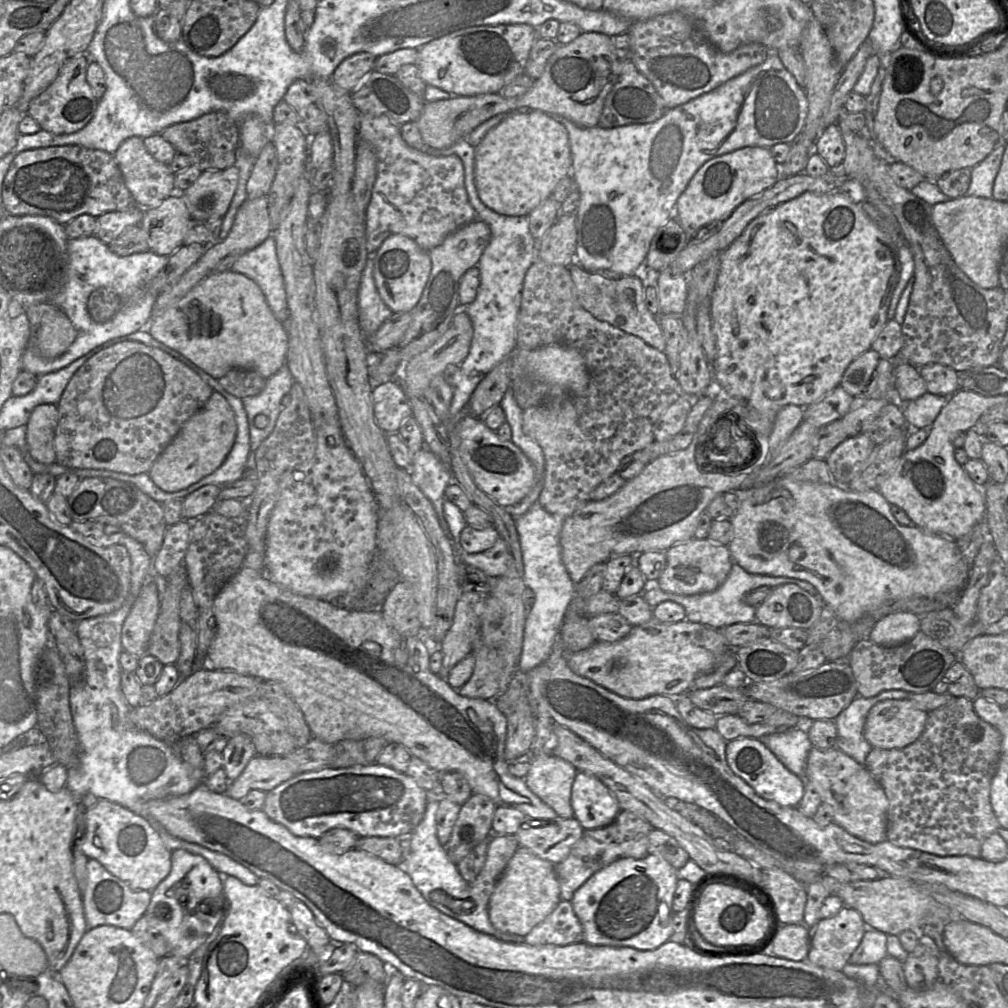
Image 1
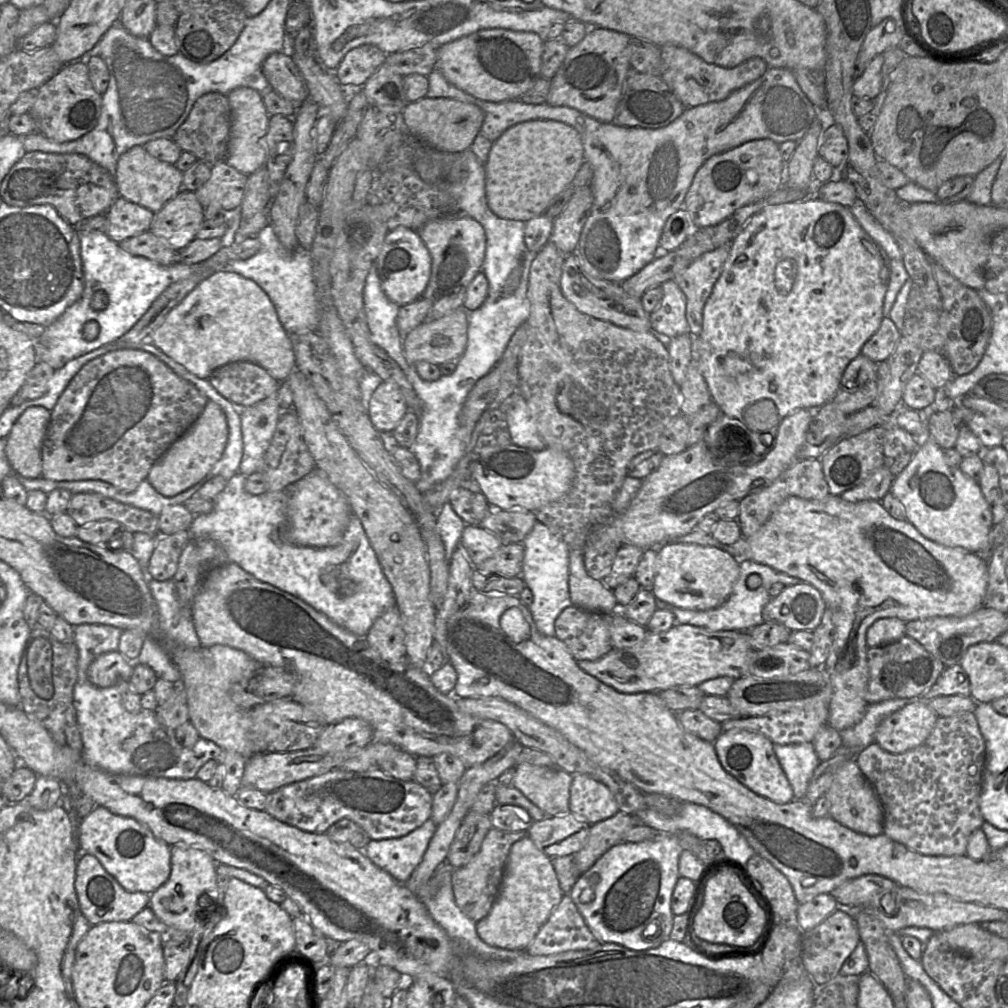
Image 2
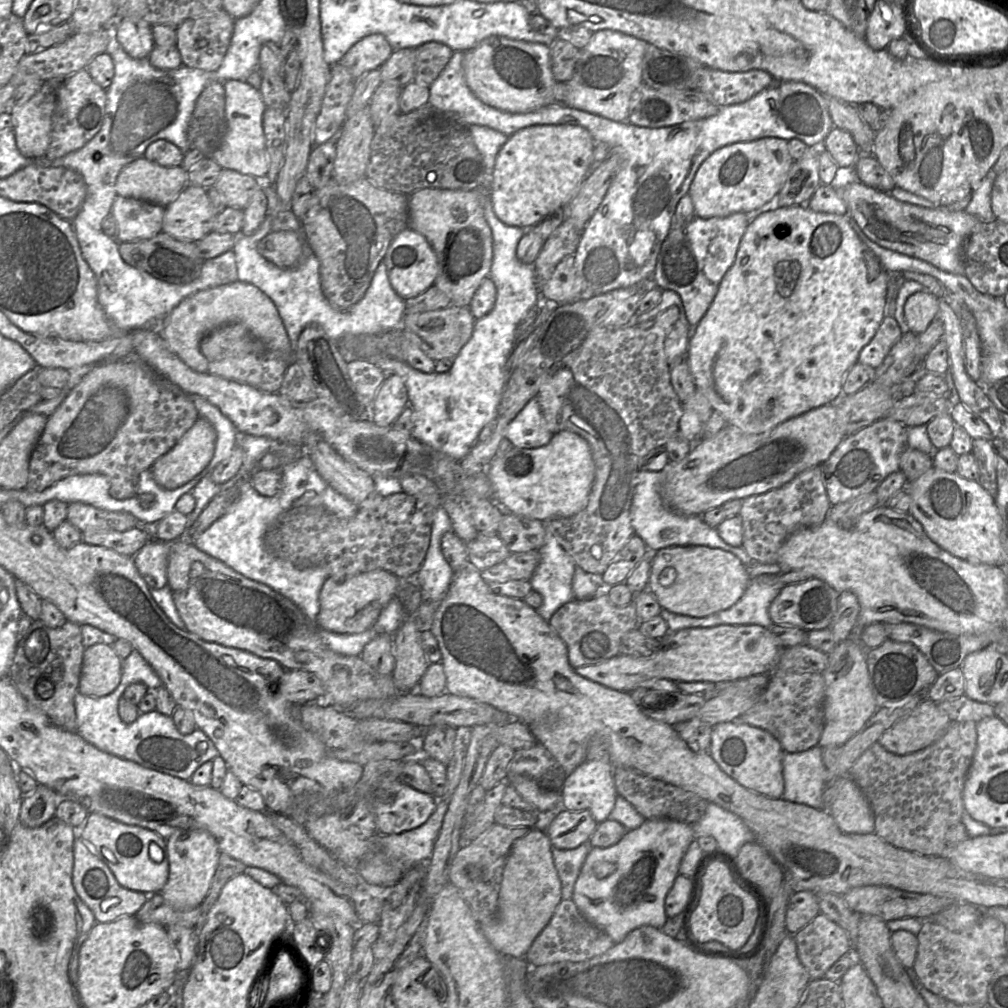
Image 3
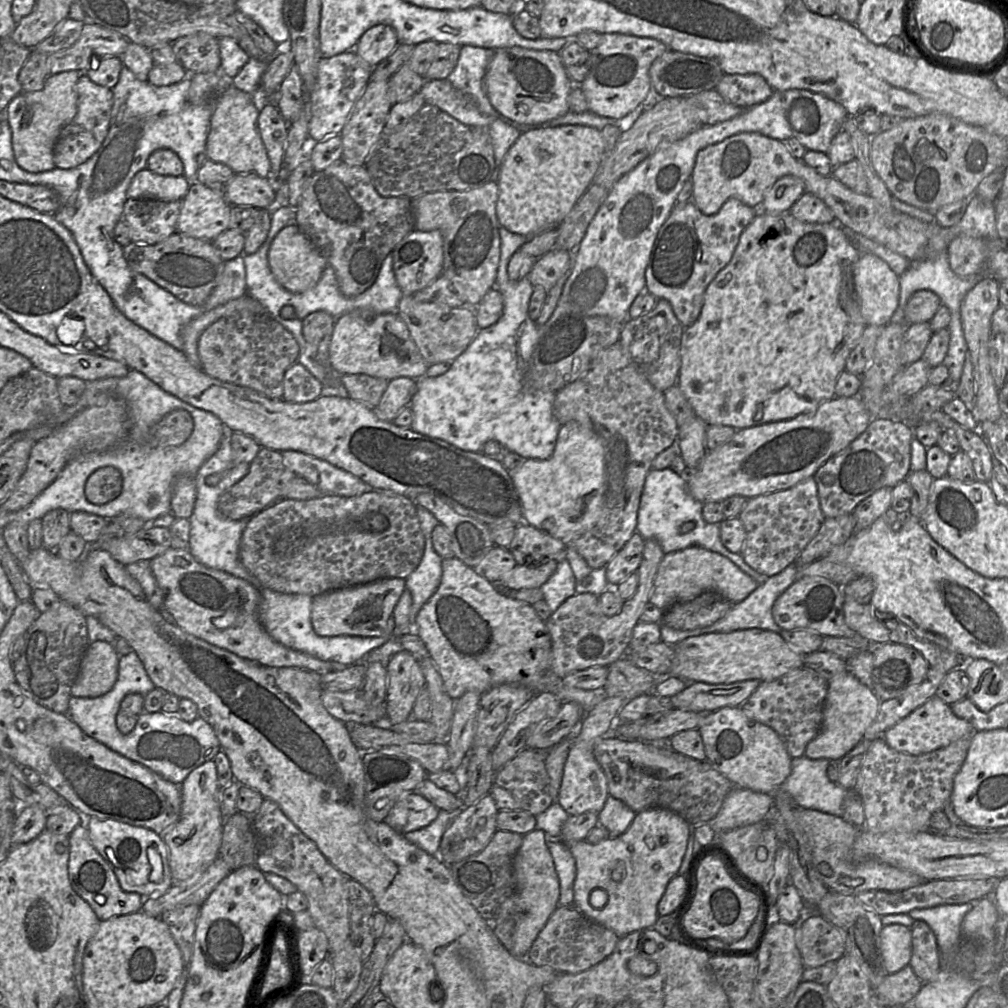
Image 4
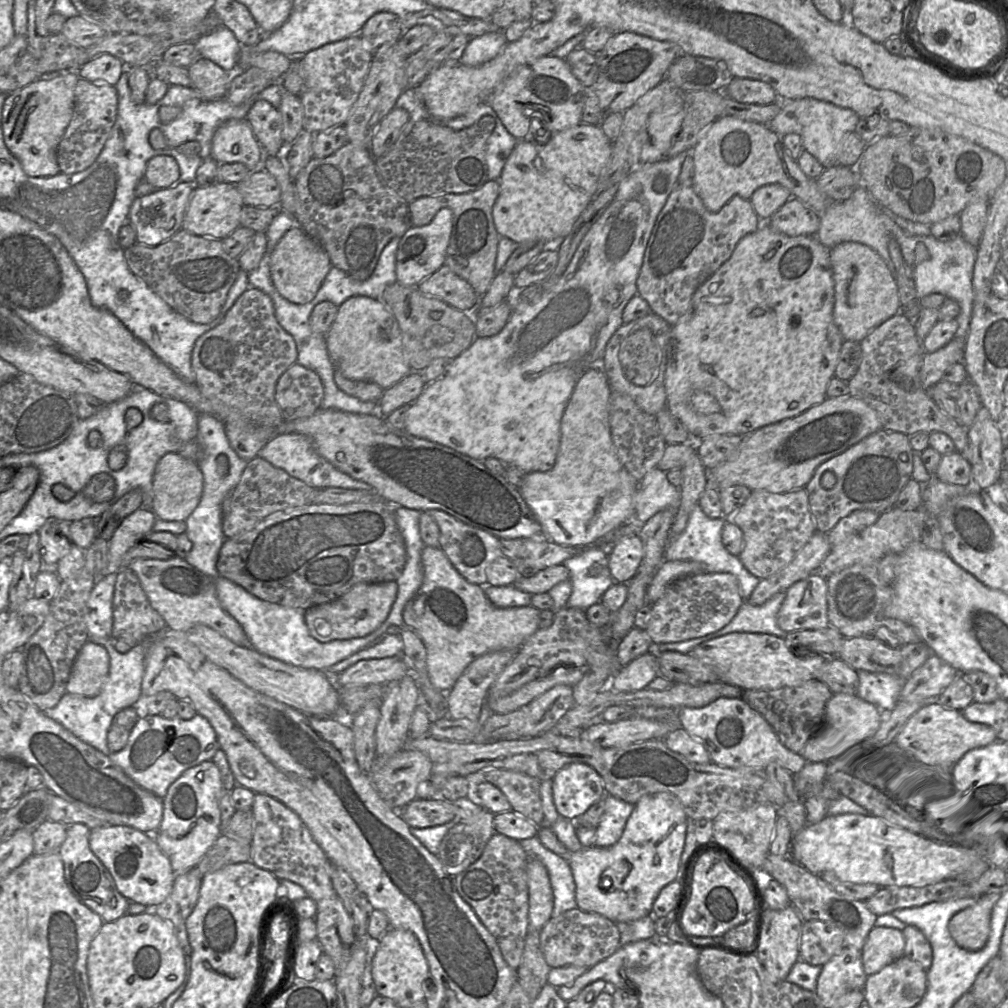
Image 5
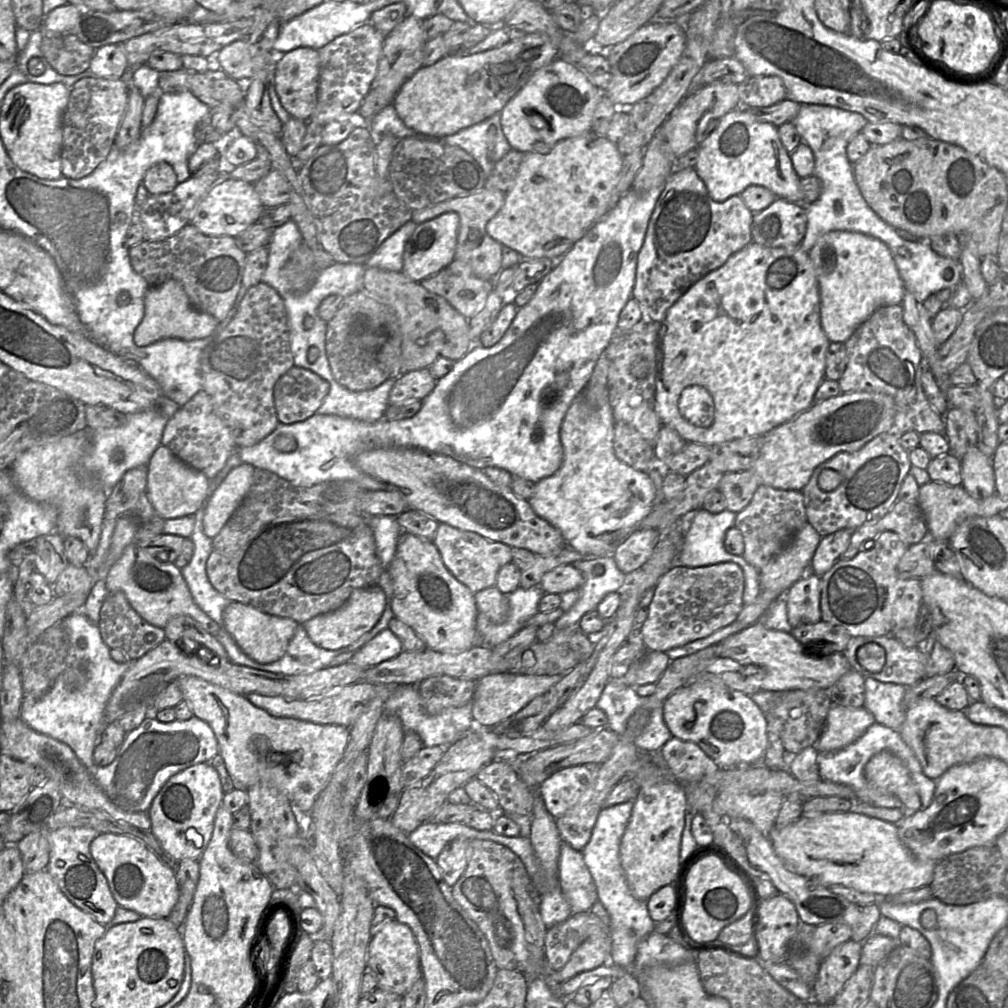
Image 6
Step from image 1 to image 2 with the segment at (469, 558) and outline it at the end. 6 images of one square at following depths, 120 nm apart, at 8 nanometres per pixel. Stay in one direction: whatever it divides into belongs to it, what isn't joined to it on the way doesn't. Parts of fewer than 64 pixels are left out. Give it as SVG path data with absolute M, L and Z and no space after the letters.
M522 543L502 544L501 548L490 558L477 566L484 574L496 574L505 577L521 576L524 560Z

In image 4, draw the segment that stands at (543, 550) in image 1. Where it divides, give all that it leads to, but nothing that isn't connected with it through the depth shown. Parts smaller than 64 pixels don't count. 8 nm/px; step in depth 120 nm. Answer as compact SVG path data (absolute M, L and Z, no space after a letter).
M566 559L559 561L557 569L540 587L551 614L569 597L576 594L576 581Z

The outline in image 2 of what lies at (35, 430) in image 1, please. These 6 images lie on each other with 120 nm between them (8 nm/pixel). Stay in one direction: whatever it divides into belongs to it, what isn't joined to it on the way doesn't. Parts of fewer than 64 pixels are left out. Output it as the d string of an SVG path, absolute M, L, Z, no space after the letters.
M30 407L14 423L6 438L5 453L14 474L28 479L42 475L42 445L51 411Z

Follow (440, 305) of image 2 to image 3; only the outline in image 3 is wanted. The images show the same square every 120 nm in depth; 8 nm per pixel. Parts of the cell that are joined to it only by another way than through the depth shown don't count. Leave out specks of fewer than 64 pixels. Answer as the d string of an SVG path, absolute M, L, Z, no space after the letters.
M427 188L412 193L409 198L410 227L422 234L431 245L438 263L434 285L449 297L453 306L469 307L482 280L490 277L493 237L484 215L486 190L487 188L469 191Z

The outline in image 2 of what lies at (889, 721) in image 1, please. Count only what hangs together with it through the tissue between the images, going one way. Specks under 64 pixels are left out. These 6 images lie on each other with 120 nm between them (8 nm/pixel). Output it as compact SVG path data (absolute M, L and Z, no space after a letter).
M916 699L880 723L875 742L893 754L907 752L928 738L937 719L938 716L924 699Z

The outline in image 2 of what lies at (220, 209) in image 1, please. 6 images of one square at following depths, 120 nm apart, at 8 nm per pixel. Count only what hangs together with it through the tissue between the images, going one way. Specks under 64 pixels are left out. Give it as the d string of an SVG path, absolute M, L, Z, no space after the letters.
M220 161L211 167L209 179L196 191L198 201L204 207L218 204L231 211L242 204L247 175Z

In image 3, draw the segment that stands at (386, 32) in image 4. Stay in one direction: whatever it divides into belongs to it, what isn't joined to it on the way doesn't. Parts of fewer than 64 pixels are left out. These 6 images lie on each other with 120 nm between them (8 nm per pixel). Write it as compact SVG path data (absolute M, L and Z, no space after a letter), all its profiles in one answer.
M370 34L356 42L340 62L355 79L359 79L367 72L380 68L393 51L384 35Z

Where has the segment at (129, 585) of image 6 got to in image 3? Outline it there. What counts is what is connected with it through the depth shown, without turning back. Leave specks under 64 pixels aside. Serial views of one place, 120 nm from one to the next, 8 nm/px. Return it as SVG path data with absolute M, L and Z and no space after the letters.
M178 539L176 540L175 542L172 542L171 545L170 545L170 551L169 551L169 556L168 556L168 564L167 564L167 585L170 587L171 589L171 592L172 592L172 595L173 595L173 600L174 600L174 603L175 603L175 606L177 608L177 611L181 617L181 619L183 620L184 624L185 624L185 629L195 635L197 635L198 637L200 637L202 640L204 641L207 641L207 642L213 642L213 643L217 643L217 644L220 644L222 646L225 646L225 647L231 647L231 648L236 648L236 649L240 649L240 650L243 650L243 651L246 651L246 652L250 652L252 654L255 654L259 657L262 657L262 658L269 658L269 659L272 659L272 660L275 660L277 661L279 664L281 664L286 670L288 669L298 669L298 670L304 670L304 671L307 671L307 672L311 672L313 674L315 674L322 682L323 684L323 687L324 687L324 696L322 698L322 700L317 700L317 701L322 701L324 703L328 703L330 704L331 706L334 706L334 707L337 707L339 709L345 709L347 707L350 707L360 701L364 701L364 700L367 700L367 699L386 699L386 698L390 698L390 697L393 697L395 695L397 695L398 693L400 693L397 688L395 687L395 684L394 684L394 680L393 680L393 677L392 675L382 675L382 674L379 674L378 672L376 672L374 669L372 669L364 660L363 658L361 657L361 655L359 656L349 656L349 655L343 655L343 654L340 654L340 653L336 653L334 652L333 650L331 650L321 639L320 635L319 635L319 626L316 624L316 623L312 623L308 618L307 616L302 612L302 610L294 603L292 602L290 599L286 598L285 596L283 596L282 594L278 593L277 591L273 590L272 588L270 588L269 586L263 584L263 583L260 583L260 582L257 582L257 581L254 581L254 580L251 580L251 579L248 579L246 578L245 576L243 576L242 574L234 571L232 568L228 567L227 565L225 565L224 563L222 563L221 561L201 552L200 550L198 550L192 543L190 543L189 541L185 541L183 539Z

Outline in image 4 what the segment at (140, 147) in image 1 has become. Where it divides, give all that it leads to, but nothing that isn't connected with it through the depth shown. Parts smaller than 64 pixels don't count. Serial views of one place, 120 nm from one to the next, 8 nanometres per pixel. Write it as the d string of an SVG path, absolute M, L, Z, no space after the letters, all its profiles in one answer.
M144 168L133 177L126 195L127 199L181 201L187 194L191 183L184 175L162 176Z

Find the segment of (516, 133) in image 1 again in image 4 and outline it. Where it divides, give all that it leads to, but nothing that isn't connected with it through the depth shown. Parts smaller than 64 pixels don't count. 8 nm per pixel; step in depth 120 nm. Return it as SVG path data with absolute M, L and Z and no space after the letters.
M580 125L528 127L506 153L497 180L500 226L531 236L559 224L586 192L606 155L600 130Z

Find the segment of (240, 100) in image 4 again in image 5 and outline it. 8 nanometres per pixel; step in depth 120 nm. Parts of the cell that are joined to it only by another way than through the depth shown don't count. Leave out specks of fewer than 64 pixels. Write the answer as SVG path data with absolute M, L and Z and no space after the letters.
M246 119L230 120L215 130L210 158L218 164L242 163L254 171L263 163L263 149Z

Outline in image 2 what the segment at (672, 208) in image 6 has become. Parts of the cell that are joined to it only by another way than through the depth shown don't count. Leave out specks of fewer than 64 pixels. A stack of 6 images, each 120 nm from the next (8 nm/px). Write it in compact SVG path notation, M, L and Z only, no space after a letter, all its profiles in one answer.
M727 244L704 253L673 278L685 295L685 316L693 338L701 334L704 306L729 256L730 247L731 244Z

